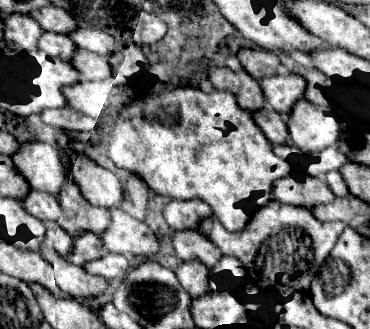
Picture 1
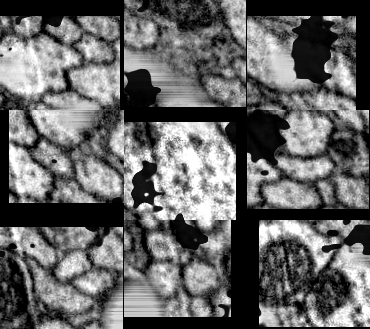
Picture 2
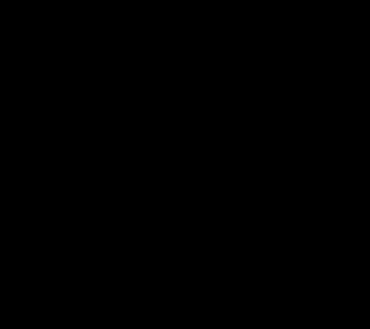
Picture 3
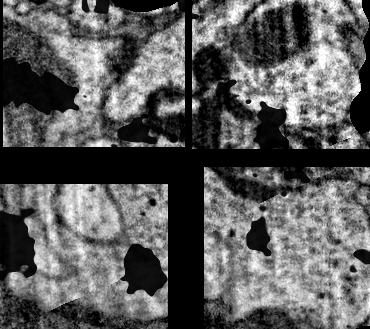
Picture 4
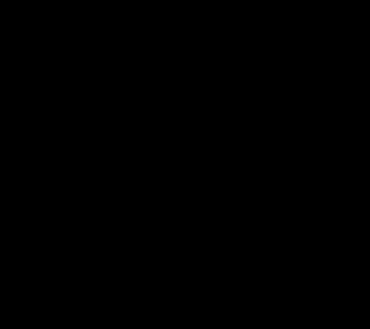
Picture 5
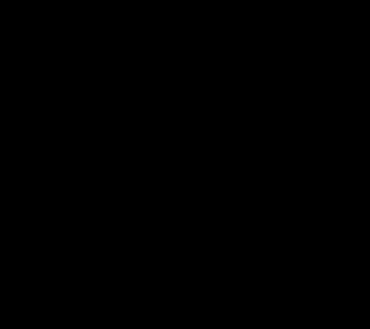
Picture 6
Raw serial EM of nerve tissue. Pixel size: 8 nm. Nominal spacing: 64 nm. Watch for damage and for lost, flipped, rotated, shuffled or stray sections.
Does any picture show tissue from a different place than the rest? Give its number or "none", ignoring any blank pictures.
4

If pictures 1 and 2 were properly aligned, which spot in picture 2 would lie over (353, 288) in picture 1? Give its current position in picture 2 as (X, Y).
(345, 301)

